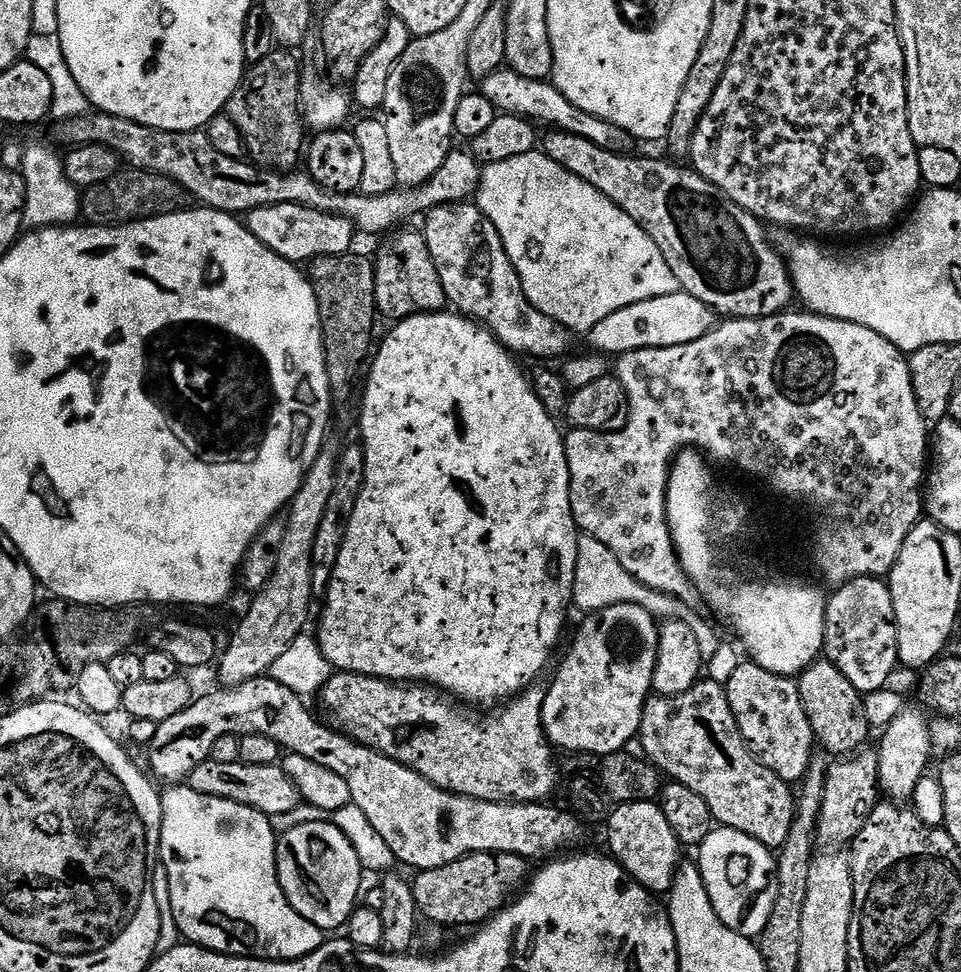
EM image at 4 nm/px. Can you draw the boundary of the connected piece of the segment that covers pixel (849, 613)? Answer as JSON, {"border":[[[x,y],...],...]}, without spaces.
{"border":[[[860,576],[833,592],[824,610],[823,655],[861,694],[885,691],[892,671],[898,668],[896,622],[887,583],[874,576]]]}

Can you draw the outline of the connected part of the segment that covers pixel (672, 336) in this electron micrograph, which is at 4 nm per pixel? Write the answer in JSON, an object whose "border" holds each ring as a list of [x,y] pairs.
{"border":[[[681,290],[674,294],[662,294],[662,298],[646,298],[646,302],[634,302],[634,306],[622,306],[622,310],[614,310],[614,314],[602,318],[598,326],[589,330],[586,340],[593,353],[619,358],[626,352],[698,342],[698,338],[712,331],[717,323],[718,317],[711,308]]]}

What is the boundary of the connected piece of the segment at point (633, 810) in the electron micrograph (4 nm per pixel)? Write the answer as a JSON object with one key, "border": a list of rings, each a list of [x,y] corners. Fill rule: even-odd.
{"border":[[[634,800],[611,809],[608,820],[608,848],[615,860],[637,884],[647,888],[649,893],[667,893],[676,877],[682,853],[682,845],[670,830],[670,822],[662,814],[659,803],[652,800]]]}

